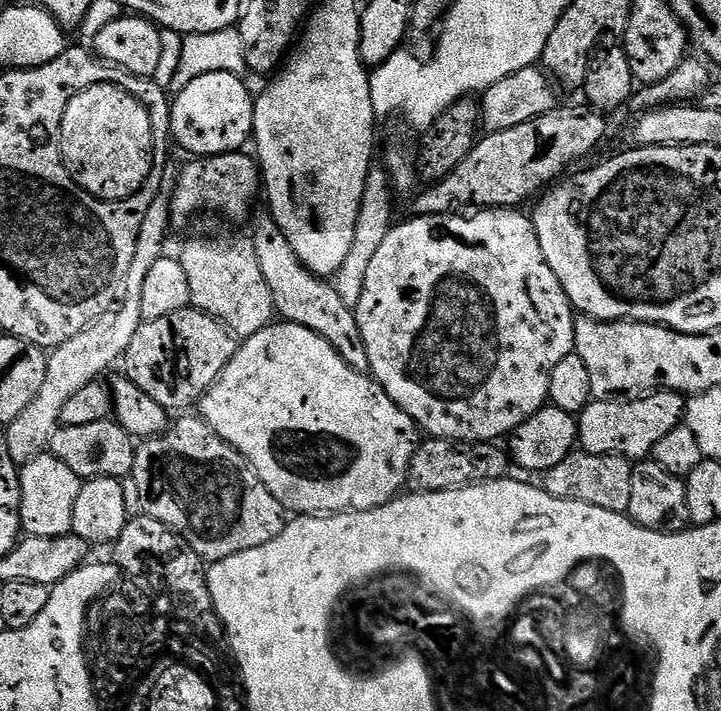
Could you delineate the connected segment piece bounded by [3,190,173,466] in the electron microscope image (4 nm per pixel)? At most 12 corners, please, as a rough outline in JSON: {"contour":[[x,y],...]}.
{"contour":[[172,194],[154,198],[112,309],[47,353],[34,402],[3,433],[16,465],[49,447],[62,406],[123,357],[165,255]]}

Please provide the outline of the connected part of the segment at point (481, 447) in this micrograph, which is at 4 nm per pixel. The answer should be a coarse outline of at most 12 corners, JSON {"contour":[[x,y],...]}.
{"contour":[[417,443],[407,487],[445,492],[502,480],[499,443]]}

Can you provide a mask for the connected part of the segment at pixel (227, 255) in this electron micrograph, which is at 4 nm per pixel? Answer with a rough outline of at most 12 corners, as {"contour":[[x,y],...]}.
{"contour":[[251,235],[188,240],[191,307],[247,338],[277,310]]}

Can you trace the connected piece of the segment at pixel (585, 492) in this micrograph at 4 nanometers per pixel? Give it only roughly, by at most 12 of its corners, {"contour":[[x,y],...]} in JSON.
{"contour":[[573,450],[543,473],[554,498],[627,513],[633,461]]}

